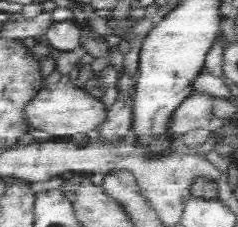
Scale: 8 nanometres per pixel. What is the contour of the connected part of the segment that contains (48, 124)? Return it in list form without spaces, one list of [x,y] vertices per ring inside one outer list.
[[[62,79],[53,85],[45,84],[37,96],[27,102],[25,106],[25,119],[30,128],[41,129],[52,137],[75,136],[77,134],[89,134],[97,130],[107,118],[107,107],[101,99],[89,95],[78,84],[74,85],[67,79]]]

